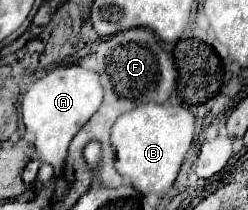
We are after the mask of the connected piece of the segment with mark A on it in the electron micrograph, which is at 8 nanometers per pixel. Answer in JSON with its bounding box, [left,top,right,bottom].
[21,66,103,176]

